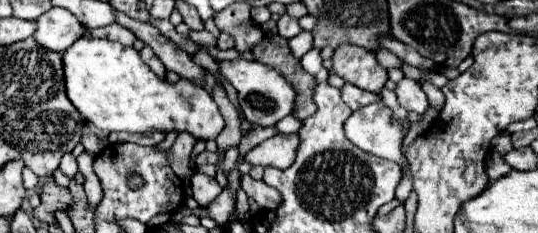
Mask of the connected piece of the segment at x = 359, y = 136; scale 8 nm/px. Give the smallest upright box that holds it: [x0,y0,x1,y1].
[344,101,406,169]

